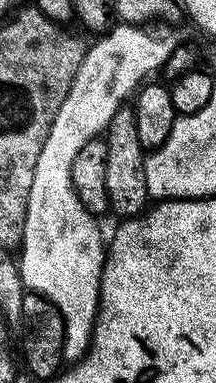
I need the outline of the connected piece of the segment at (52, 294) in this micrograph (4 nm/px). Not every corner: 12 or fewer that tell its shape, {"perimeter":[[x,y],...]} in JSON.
{"perimeter":[[119,22],[87,46],[48,129],[16,262],[62,357],[90,350],[99,220],[72,163],[180,39]]}

